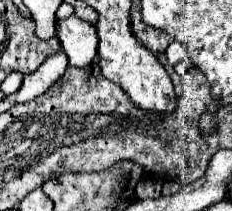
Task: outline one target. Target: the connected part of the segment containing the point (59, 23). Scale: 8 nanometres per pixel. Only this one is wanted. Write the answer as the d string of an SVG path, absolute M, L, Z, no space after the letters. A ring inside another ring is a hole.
M78 16L56 20L56 36L68 56L68 66L86 68L94 62L98 34L92 24L82 22Z

